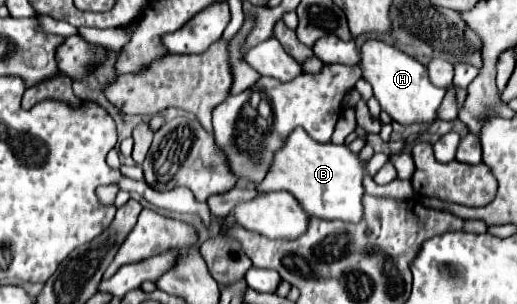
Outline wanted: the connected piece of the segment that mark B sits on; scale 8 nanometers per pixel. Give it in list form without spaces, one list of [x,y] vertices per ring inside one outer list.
[[[295,129],[285,147],[277,151],[273,167],[259,183],[259,191],[289,191],[303,203],[303,209],[311,217],[319,219],[339,219],[347,223],[359,223],[365,215],[363,211],[363,177],[367,175],[367,161],[353,153],[347,145],[317,143],[303,129]]]

